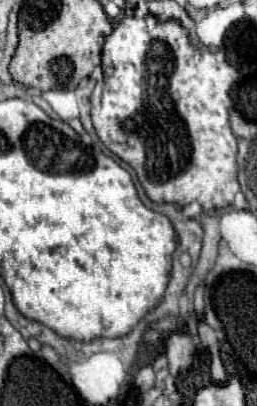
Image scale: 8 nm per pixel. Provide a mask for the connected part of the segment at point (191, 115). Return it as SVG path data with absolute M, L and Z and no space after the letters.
M154 16L124 18L124 22L120 22L120 26L114 28L114 32L106 38L106 44L104 44L104 50L102 50L102 68L104 68L104 82L106 84L97 83L91 99L91 118L94 128L96 128L96 134L112 154L122 158L124 162L128 162L136 170L148 198L154 200L154 202L174 202L174 204L180 204L180 206L186 206L190 202L198 202L206 210L222 208L222 206L232 204L234 194L240 190L240 184L238 184L238 178L236 178L236 174L238 174L238 168L236 168L236 138L230 130L230 110L232 110L230 88L238 80L238 72L226 62L216 62L216 54L212 54L210 50L196 50L192 46L190 38L188 38L188 32L178 22L176 24L170 22L170 32L166 32L164 22L160 22Z

